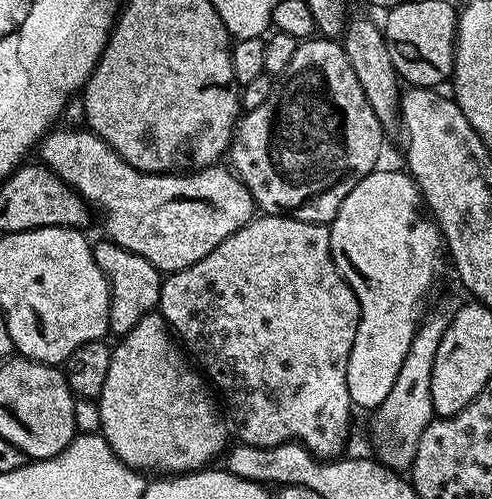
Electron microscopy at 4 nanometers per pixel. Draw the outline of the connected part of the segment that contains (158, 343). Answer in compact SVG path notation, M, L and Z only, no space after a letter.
M158 312L145 314L136 328L121 335L117 342L118 347L115 345L110 352L112 364L108 364L104 388L96 400L100 410L100 433L108 440L112 452L116 452L116 456L120 456L124 464L136 471L158 470L154 472L162 476L189 474L192 470L209 467L213 463L210 461L227 449L228 426L224 418L222 423L222 418L218 415L211 387L193 365L190 367L186 363L187 355L172 337L170 325L165 318Z

